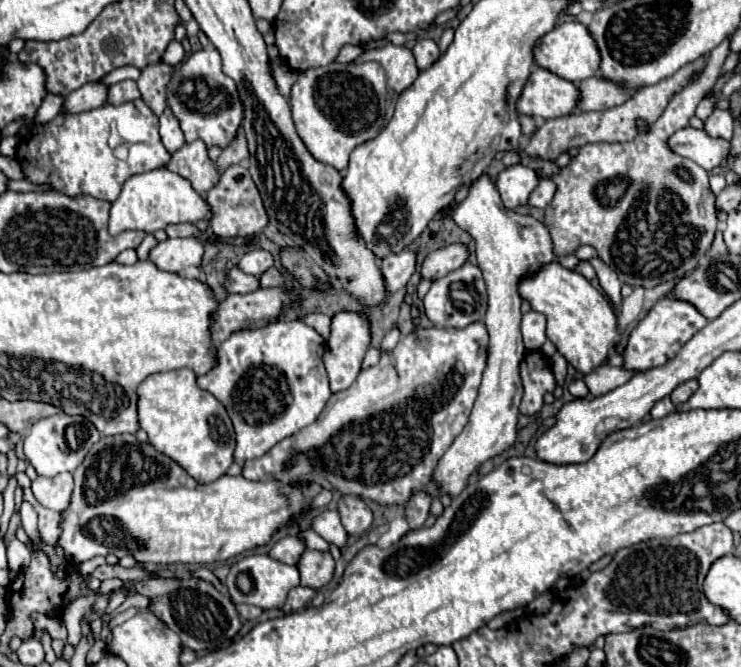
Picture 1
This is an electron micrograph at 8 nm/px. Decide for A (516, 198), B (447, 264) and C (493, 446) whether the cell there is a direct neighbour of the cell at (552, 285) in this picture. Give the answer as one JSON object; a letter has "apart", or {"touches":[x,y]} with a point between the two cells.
{"A":"apart","B":"apart","C":{"touches":[537,269]}}

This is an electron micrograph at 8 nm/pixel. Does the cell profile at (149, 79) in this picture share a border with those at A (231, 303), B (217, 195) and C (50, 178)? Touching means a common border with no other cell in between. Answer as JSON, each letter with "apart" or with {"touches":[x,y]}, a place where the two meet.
{"A":"apart","B":"apart","C":{"touches":[149,108]}}

